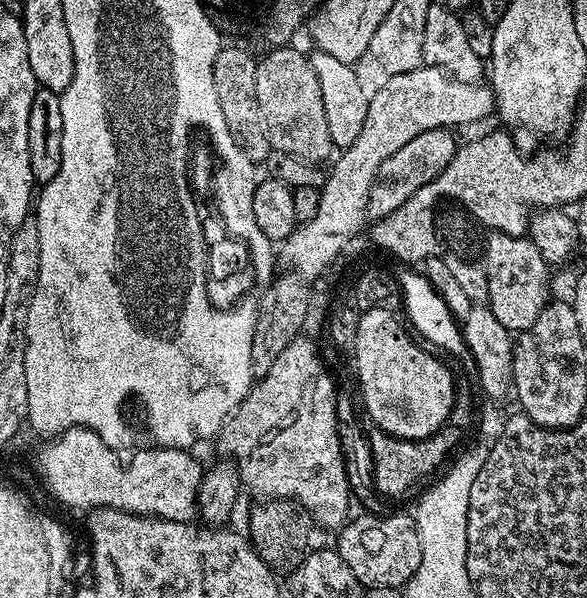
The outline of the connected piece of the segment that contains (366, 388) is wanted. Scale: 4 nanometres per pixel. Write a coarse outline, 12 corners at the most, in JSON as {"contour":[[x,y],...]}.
{"contour":[[360,312],[351,358],[368,418],[425,439],[453,375],[394,312]]}

